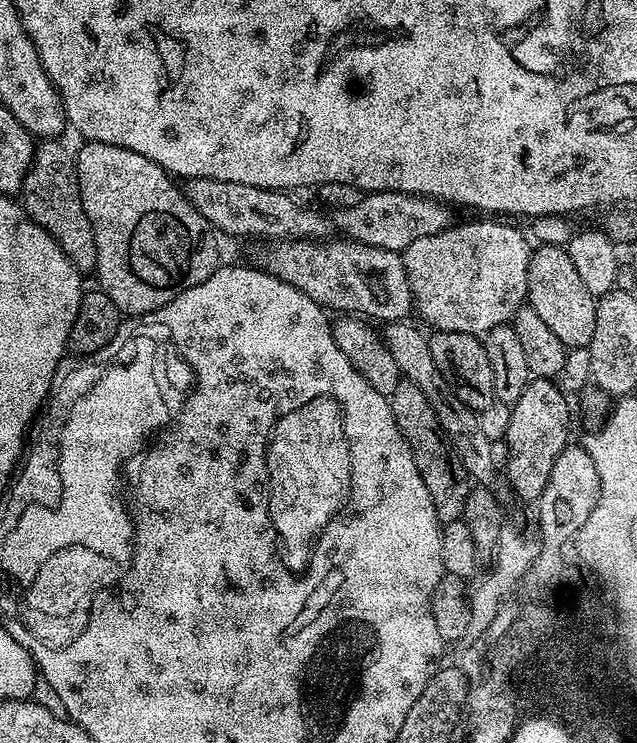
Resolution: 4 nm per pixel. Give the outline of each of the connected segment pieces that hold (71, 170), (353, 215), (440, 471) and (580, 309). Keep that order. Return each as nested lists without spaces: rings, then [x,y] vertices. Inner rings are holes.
[[[44,138],[35,145],[32,164],[24,179],[22,203],[24,212],[38,226],[42,226],[62,246],[66,258],[81,274],[88,274],[96,267],[98,246],[94,242],[94,230],[86,210],[82,210],[80,183],[76,173],[76,162],[71,151],[60,145],[56,138]]]
[[[370,192],[365,194],[358,206],[337,211],[334,216],[334,224],[340,228],[349,240],[357,240],[359,244],[366,246],[378,246],[382,250],[403,253],[410,242],[418,242],[418,238],[430,238],[430,234],[442,234],[448,228],[453,227],[453,209],[440,200],[431,200],[429,196],[411,196],[408,192]]]
[[[401,379],[398,390],[394,390],[390,399],[394,418],[414,454],[418,474],[422,474],[422,482],[426,482],[426,490],[430,490],[430,502],[434,502],[434,514],[438,514],[441,525],[461,519],[470,491],[470,477],[456,456],[456,451],[452,449],[447,434],[440,428],[430,402],[426,402],[426,394],[422,394],[422,390],[414,386],[414,382]]]
[[[544,244],[537,247],[530,258],[528,271],[527,307],[532,308],[550,326],[550,330],[558,342],[562,342],[569,350],[587,349],[590,338],[594,338],[594,318],[596,317],[597,297],[586,290],[582,277],[574,262],[570,262],[567,247],[556,244]]]

